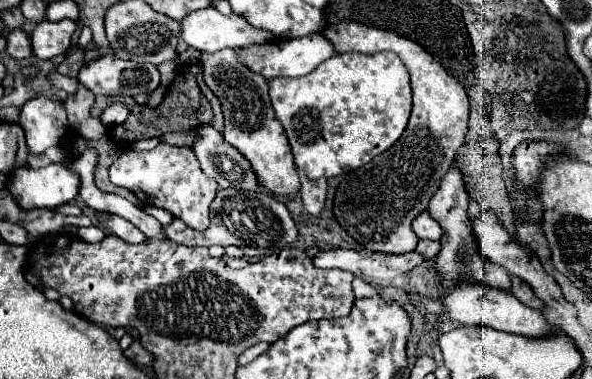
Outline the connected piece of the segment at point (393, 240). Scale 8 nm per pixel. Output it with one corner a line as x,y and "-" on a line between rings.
341,21
337,25
327,25
321,35
333,43
335,53
357,51
371,55
379,51
393,51
411,75
413,111
407,129
391,149
371,159
371,163
347,173
333,203
337,223
361,247
391,255
409,253
417,245
411,221
427,209
429,199
439,189
457,149
465,141
465,129
469,127
469,97
465,89
421,45
393,31
367,27
357,21

